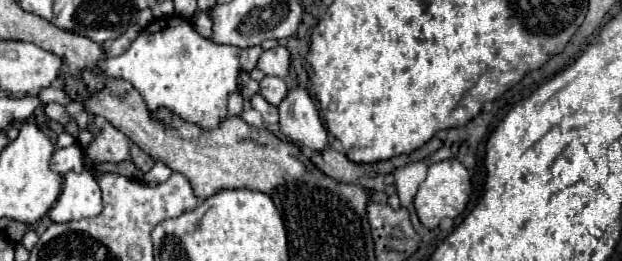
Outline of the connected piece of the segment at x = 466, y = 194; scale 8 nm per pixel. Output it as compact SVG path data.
M457 159L439 161L439 163L429 165L427 179L417 189L415 211L417 211L417 217L423 227L435 229L443 217L451 217L451 219L459 217L465 211L469 197L471 197L471 179L469 179L465 165L459 163Z

